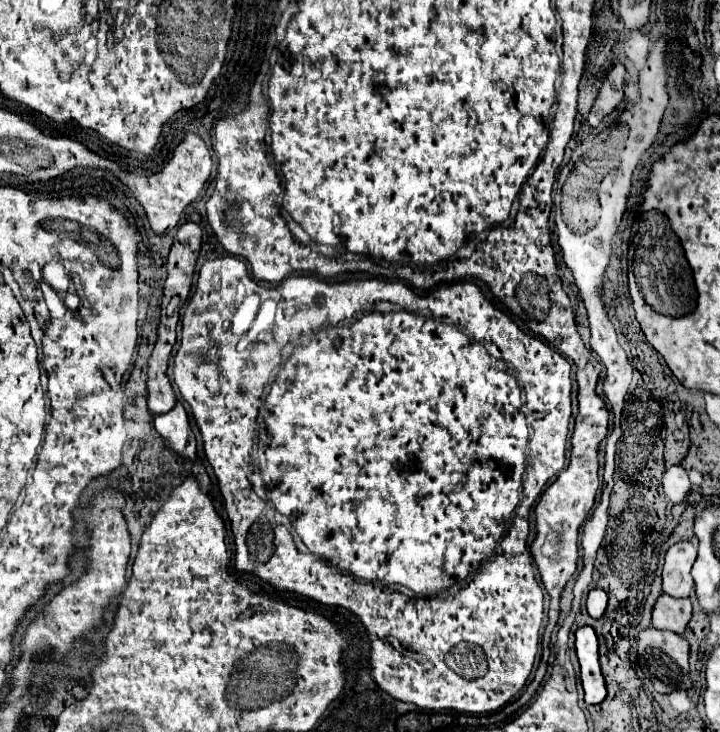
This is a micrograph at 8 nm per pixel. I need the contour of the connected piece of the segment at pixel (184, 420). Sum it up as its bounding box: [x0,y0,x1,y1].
[154,402,196,460]

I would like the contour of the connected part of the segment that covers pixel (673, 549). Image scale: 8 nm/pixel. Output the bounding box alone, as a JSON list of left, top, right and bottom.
[662,542,696,598]

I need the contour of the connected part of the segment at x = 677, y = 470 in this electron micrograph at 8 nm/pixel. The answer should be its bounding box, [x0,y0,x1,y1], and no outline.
[664,466,692,502]

